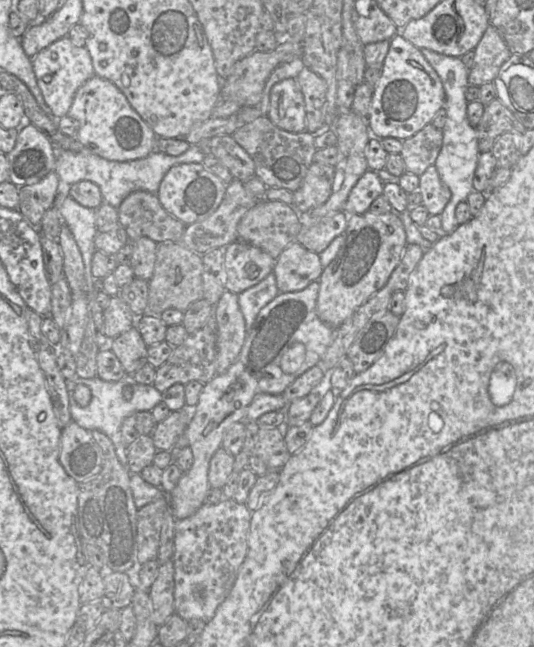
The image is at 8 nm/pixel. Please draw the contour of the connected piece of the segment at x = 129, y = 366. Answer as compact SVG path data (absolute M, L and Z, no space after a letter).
M136 325L110 340L108 347L121 362L126 374L133 375L148 363L148 346Z

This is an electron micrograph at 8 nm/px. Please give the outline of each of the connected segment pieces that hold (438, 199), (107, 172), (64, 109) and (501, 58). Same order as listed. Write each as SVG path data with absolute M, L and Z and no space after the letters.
M434 164L429 166L419 178L422 205L430 215L440 215L451 199L450 189L440 179Z
M191 145L187 151L178 156L152 152L144 158L123 162L104 159L87 148L79 152L55 150L55 156L55 171L60 181L68 185L83 180L91 181L100 188L103 202L118 209L123 200L132 192L141 190L157 195L160 183L170 168L185 163L202 163L206 155L197 145Z
M69 36L60 38L31 58L33 70L44 100L57 118L66 116L76 91L95 75L87 48L76 46Z
M491 24L474 49L474 63L469 69L468 82L471 86L493 82L501 66L509 59L509 51L498 30Z

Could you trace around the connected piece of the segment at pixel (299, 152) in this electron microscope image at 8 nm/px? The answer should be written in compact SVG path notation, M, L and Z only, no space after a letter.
M267 116L240 124L232 134L234 140L249 154L255 164L255 175L267 188L285 188L295 192L302 184L317 149L315 135L308 131L292 133L274 125Z

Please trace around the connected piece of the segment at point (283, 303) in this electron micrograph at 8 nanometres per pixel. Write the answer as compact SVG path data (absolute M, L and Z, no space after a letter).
M314 281L300 291L280 292L258 313L236 361L224 374L217 374L211 381L204 384L197 405L189 410L190 419L186 429L186 437L192 450L194 462L168 494L170 513L176 520L193 515L205 503L206 494L210 488L208 481L210 461L214 453L222 447L222 439L226 430L236 422L245 422L247 408L255 395L259 393L281 395L298 376L316 366L326 352L334 338L335 329L326 325L317 316L316 300L319 287L319 282Z

